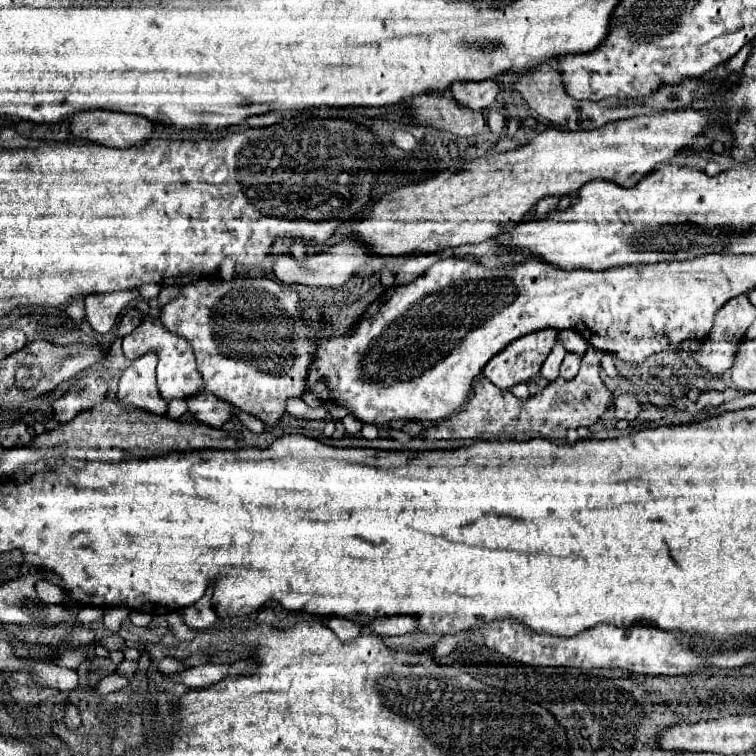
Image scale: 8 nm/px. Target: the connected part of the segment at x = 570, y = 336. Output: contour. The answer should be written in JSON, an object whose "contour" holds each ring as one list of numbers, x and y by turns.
{"contour":[[566,329,558,332,558,339,564,344,567,352,573,352,581,357,584,356,589,348,588,342,578,334,575,330]]}

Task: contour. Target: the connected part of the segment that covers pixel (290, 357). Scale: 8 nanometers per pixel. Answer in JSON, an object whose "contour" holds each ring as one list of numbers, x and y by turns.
{"contour":[[234,278,232,282,226,282,226,280,198,280,198,282,192,282,192,284,186,284,180,294,166,304,166,308,162,310,160,314,160,320,164,322,164,326,170,330,170,332,176,332,180,336,184,336,186,340,192,342,194,350,196,350,196,362,198,362,198,370,204,378,204,388,216,396,220,396,222,400,234,404,236,408,240,408,242,412,246,414,252,414,256,418,260,418,264,424,268,426,274,426,276,422,280,422,288,412,286,412,286,400,290,398,300,398,304,388,306,388,306,370,310,368,310,362,314,358,314,346,312,342,316,340,314,332,308,328,308,324,302,320,302,306,300,306,300,296,298,292,294,292,290,286,286,284,280,284,280,282,274,282,274,280,268,280,268,278]]}

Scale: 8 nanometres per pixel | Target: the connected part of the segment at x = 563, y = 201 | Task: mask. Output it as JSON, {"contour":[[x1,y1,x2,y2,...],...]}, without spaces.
{"contour":[[566,195,561,198,549,196,542,198,535,207,536,216,548,216,548,214,554,209,566,209,571,202,571,196]]}

